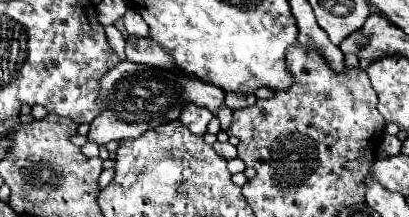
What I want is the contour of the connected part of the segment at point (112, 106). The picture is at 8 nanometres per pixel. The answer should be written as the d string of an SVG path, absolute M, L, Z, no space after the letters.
M123 60L113 70L109 70L101 82L101 114L91 122L91 140L105 144L111 140L139 138L149 128L179 118L185 102L207 106L213 114L217 114L219 106L225 102L225 94L221 88L193 80L189 76L177 76L173 72Z

